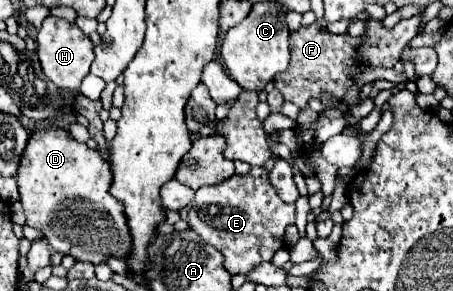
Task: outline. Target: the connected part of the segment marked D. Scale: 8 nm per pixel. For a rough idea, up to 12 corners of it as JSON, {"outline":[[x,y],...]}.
{"outline":[[34,130],[16,182],[52,250],[102,264],[132,250],[110,164]]}

